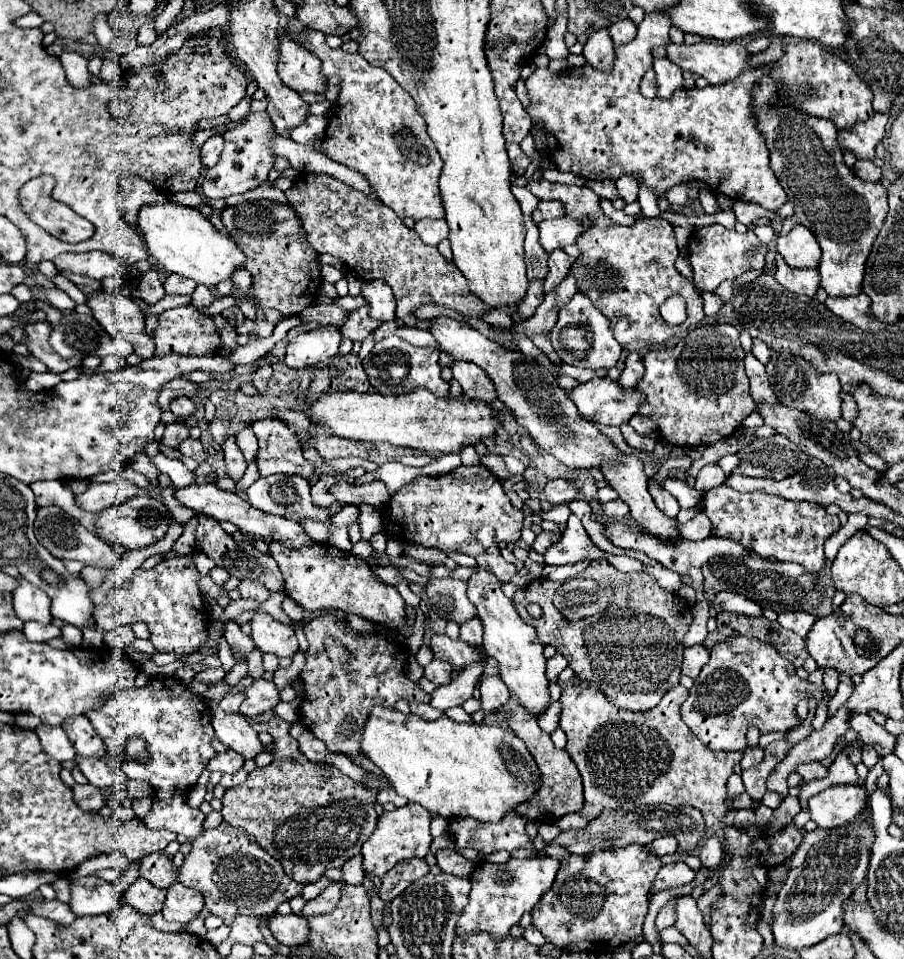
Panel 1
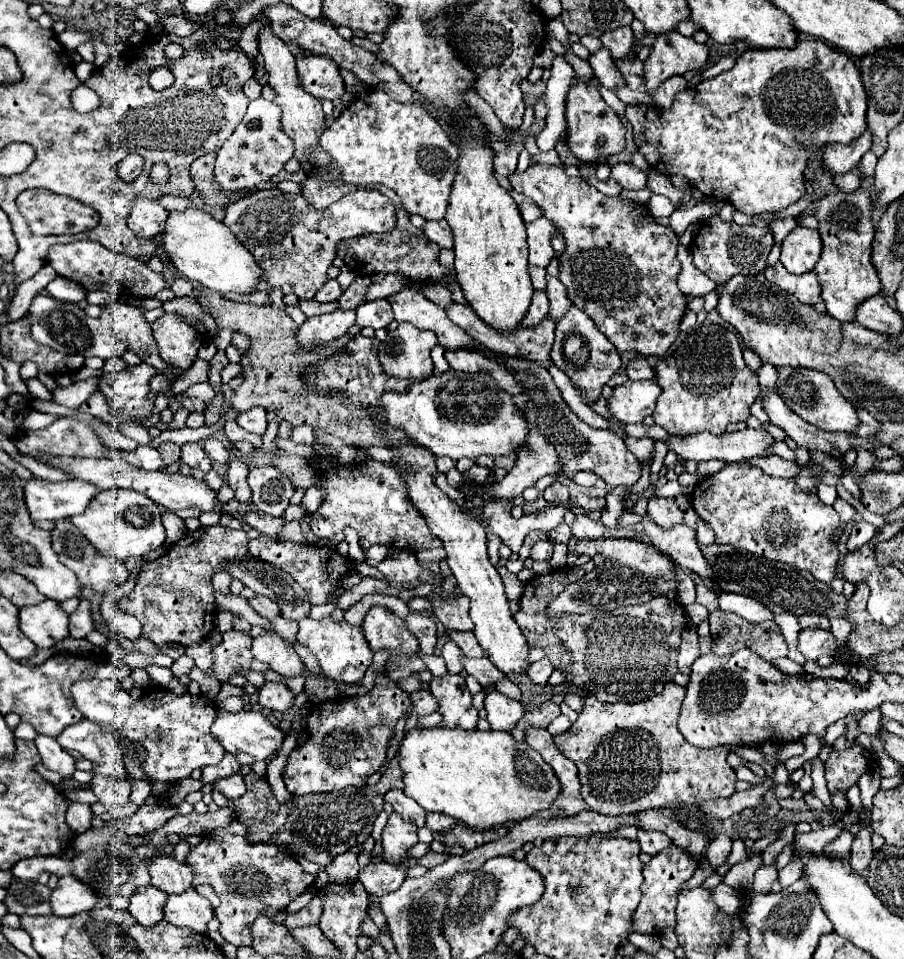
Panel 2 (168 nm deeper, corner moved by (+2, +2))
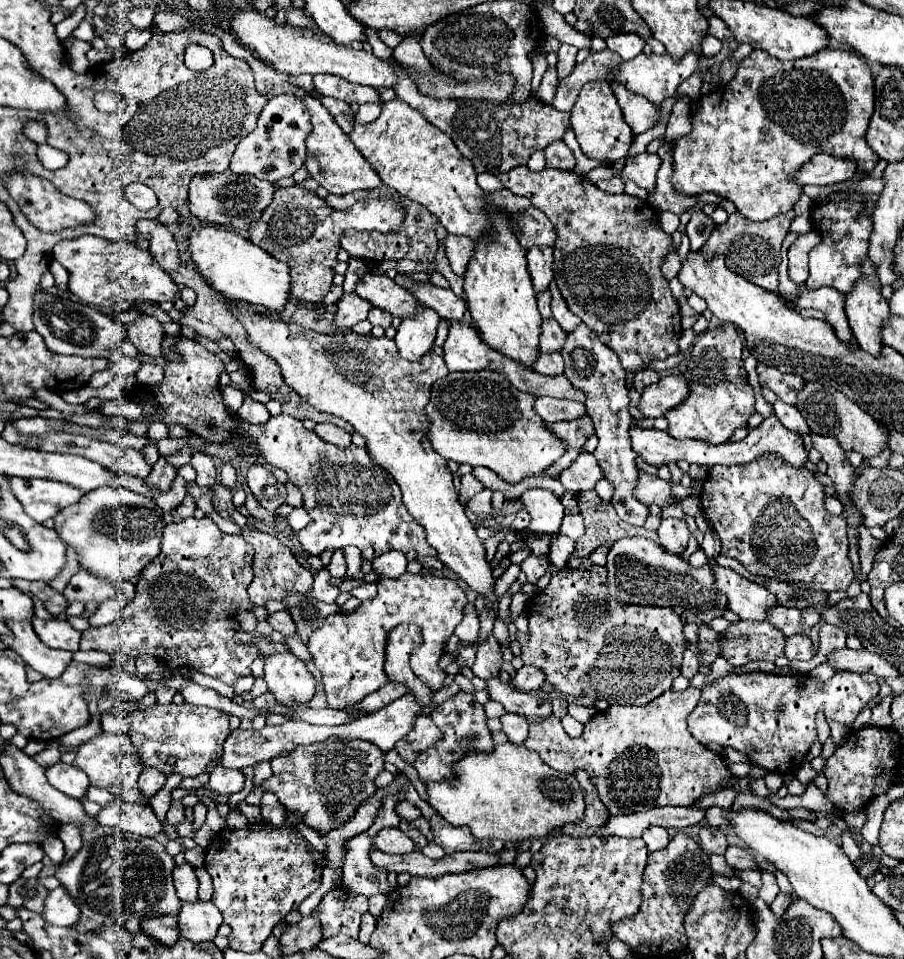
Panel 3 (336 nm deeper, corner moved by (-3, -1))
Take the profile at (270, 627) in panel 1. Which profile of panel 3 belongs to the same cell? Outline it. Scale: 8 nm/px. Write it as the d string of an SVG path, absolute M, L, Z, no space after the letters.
M289 651L265 655L265 677L269 691L281 705L305 703L315 695L315 677L305 663Z

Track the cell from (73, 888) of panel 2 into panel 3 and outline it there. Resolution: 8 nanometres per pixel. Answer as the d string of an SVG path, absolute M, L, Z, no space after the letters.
M57 887L49 893L49 897L45 901L45 911L43 911L43 917L49 923L71 927L79 921L79 915L81 915L81 911L65 887Z

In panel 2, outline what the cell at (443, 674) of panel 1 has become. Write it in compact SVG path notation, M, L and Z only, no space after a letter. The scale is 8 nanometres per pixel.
M446 674L442 678L432 678L430 692L438 700L438 712L442 714L444 728L476 730L478 710L472 706L472 694L466 688L462 676Z

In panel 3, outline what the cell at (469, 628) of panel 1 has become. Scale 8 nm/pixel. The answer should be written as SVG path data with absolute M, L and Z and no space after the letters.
M493 635L489 639L485 639L479 649L477 649L477 659L473 663L473 673L481 679L489 679L493 675L497 675L503 669L503 653L499 643L493 639Z

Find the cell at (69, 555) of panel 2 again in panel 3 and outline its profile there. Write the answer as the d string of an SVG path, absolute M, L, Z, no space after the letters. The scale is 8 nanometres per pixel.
M79 567L79 571L71 577L71 581L67 583L67 587L63 591L63 595L69 601L81 601L81 603L87 603L87 601L101 603L103 599L115 597L119 593L123 593L123 595L127 595L127 599L131 599L135 595L135 585L131 581L113 585L107 579L97 579L93 573L89 573L83 567Z

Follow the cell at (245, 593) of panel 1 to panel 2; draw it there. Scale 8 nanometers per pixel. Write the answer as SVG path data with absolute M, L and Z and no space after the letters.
M254 596L254 598L250 600L250 606L252 606L262 618L266 618L266 620L270 620L270 622L280 616L278 604L272 602L272 600L268 600L266 596Z

